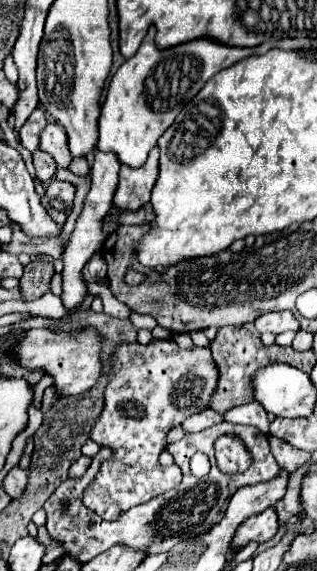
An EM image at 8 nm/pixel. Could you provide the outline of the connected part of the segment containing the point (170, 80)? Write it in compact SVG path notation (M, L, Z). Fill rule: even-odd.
M155 26L149 28L135 56L125 60L111 78L105 104L99 116L99 142L103 152L115 152L121 164L139 168L145 164L149 150L157 144L167 126L183 106L195 98L195 94L221 70L247 58L251 48L231 48L229 44L217 44L217 40L189 40L179 46L161 50L155 46Z

